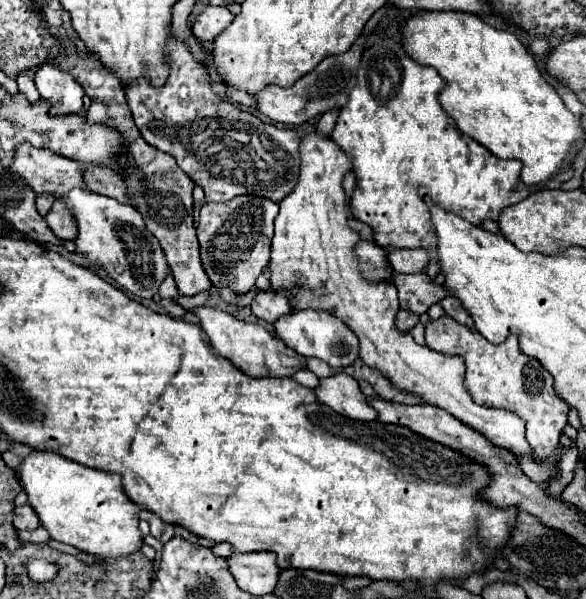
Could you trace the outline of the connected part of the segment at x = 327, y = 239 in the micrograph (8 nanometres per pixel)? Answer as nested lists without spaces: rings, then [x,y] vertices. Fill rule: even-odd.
[[[316,133],[300,143],[300,177],[294,191],[280,203],[276,231],[272,239],[270,285],[274,291],[284,289],[292,309],[330,311],[342,319],[360,341],[360,359],[386,375],[392,385],[402,391],[420,395],[430,405],[436,405],[464,425],[480,431],[490,443],[508,449],[514,455],[532,455],[524,437],[524,421],[504,409],[476,405],[462,385],[462,357],[436,353],[414,343],[410,333],[400,333],[394,327],[398,313],[398,293],[392,283],[368,283],[358,271],[354,247],[360,241],[358,233],[346,221],[346,195],[342,189],[344,173],[350,171],[350,159],[332,141]]]

